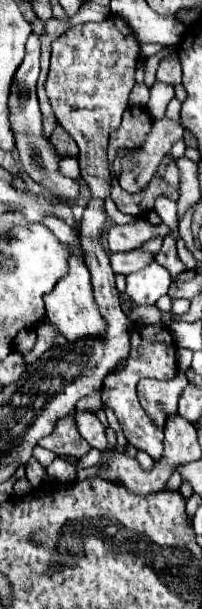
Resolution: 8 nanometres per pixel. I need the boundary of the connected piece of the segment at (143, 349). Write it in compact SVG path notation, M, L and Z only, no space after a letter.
M164 322L150 324L150 326L134 324L130 336L132 336L132 352L130 352L130 358L126 360L126 366L124 368L120 368L116 372L110 372L106 376L106 384L104 384L104 390L102 390L102 400L118 416L120 426L122 426L122 432L124 432L128 444L136 446L138 450L148 452L154 460L158 460L162 456L162 438L164 438L164 434L162 434L162 430L158 430L158 428L152 426L152 420L142 410L142 406L138 402L138 396L136 396L136 384L142 378L172 380L178 371L176 360L177 347L174 343L174 338L172 338L172 332L168 328L168 324L164 324Z

